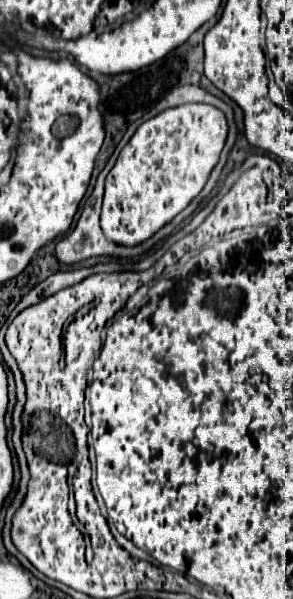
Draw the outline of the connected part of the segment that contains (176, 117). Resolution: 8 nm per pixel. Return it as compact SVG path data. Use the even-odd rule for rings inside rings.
M208 104L168 108L140 124L106 176L100 224L108 240L134 246L182 212L204 188L224 148L226 134L224 114Z

